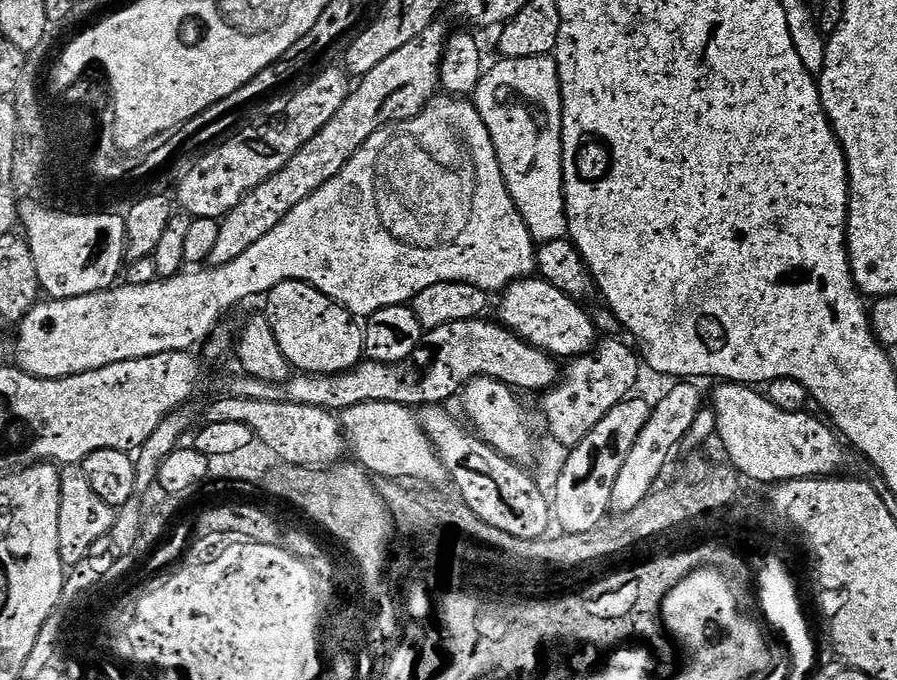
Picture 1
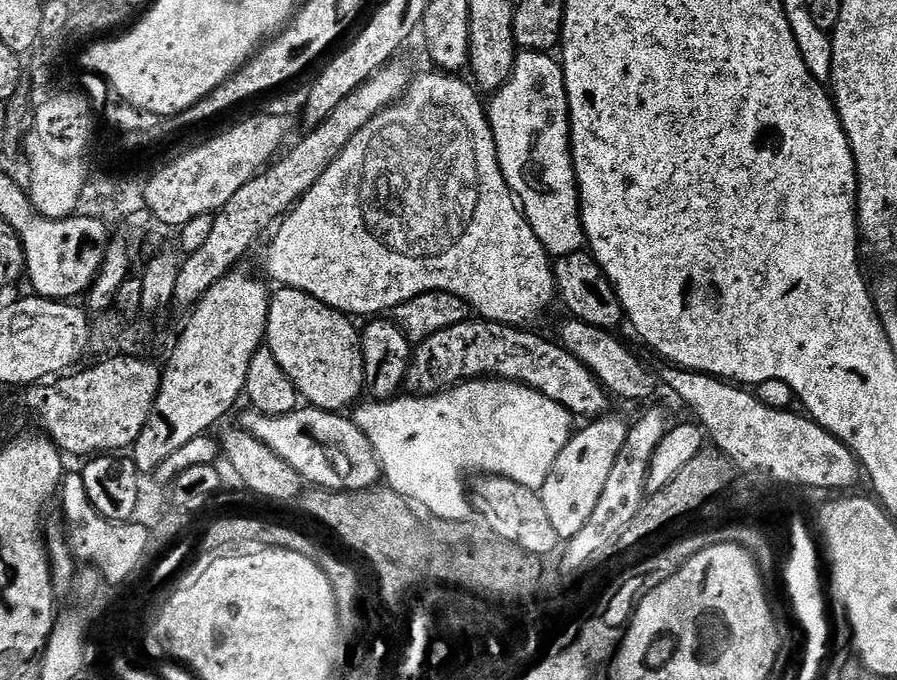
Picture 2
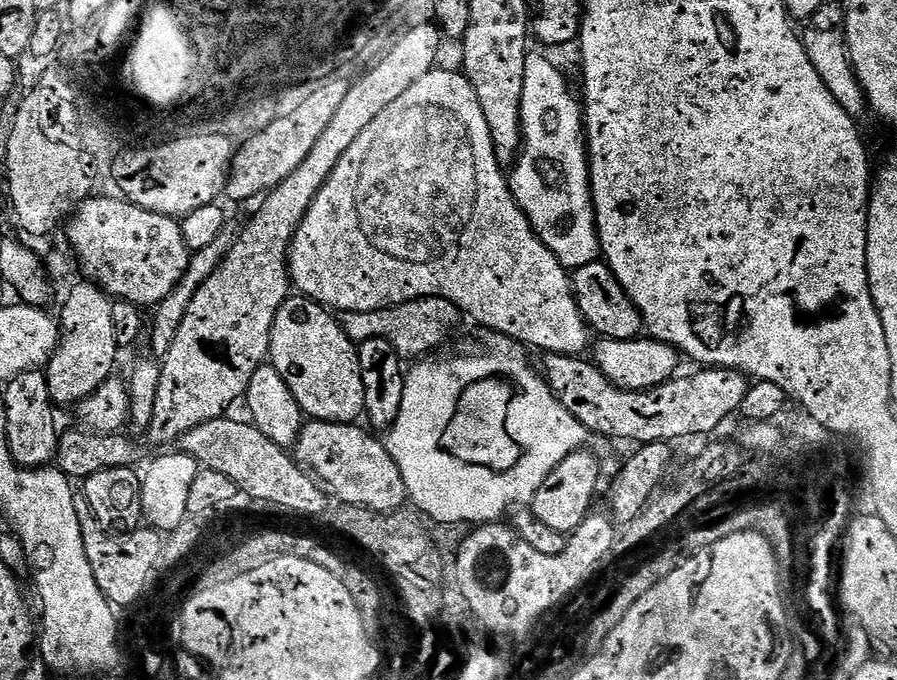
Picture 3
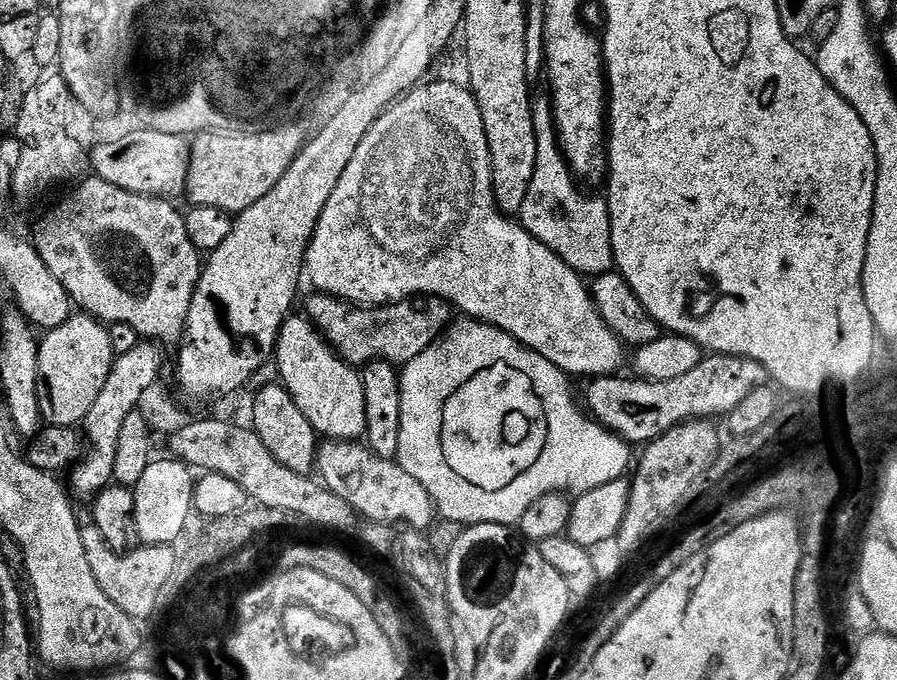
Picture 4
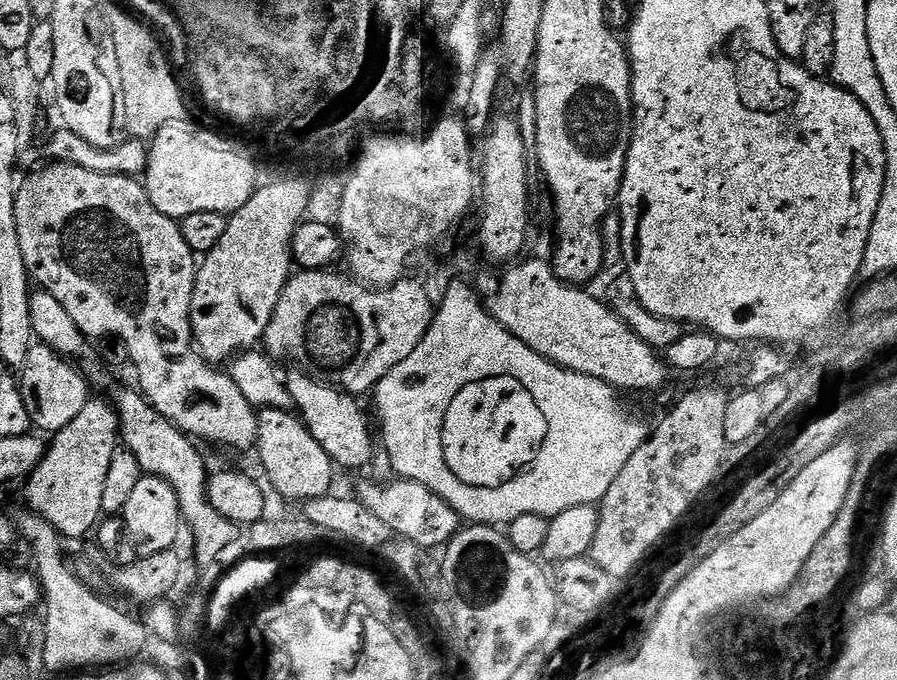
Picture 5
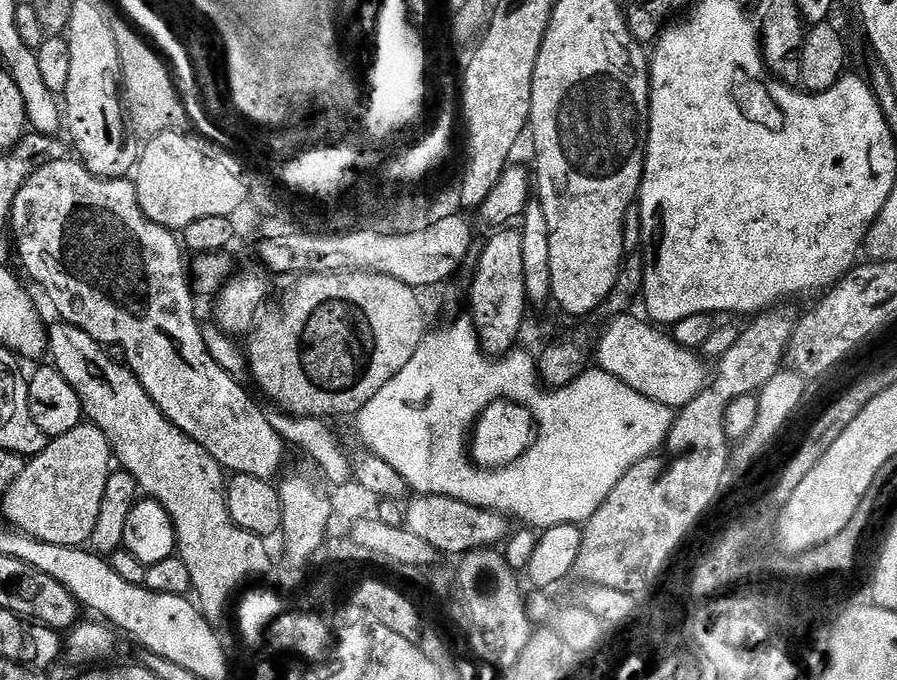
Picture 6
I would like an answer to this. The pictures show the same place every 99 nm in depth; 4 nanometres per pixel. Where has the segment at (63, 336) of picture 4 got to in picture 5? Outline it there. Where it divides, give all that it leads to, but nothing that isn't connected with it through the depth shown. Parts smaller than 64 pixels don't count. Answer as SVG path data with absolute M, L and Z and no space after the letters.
M37 347L27 364L28 369L25 370L24 376L22 372L22 391L24 405L28 408L28 417L32 419L33 425L41 433L58 433L66 426L70 426L70 422L74 422L74 418L78 418L78 414L82 414L82 406L86 402L83 384L85 381L78 371L77 365L69 362L53 348Z

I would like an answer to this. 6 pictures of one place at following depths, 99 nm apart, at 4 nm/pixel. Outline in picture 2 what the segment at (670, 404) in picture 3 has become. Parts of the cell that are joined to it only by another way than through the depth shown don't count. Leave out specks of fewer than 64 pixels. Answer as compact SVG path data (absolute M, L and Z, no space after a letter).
M479 318L463 320L458 322L458 326L438 330L438 334L430 334L430 338L419 341L412 361L408 363L404 388L413 396L436 396L466 380L481 378L525 384L527 388L558 402L576 418L599 418L609 411L610 396L604 385L585 364L574 358L574 354L567 352L563 344L551 344L536 330Z

